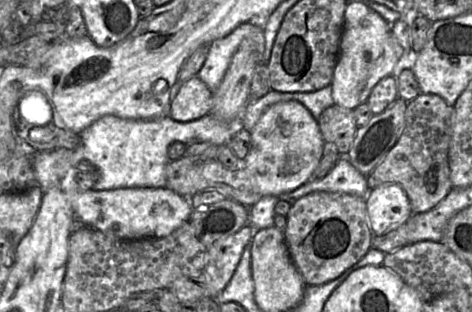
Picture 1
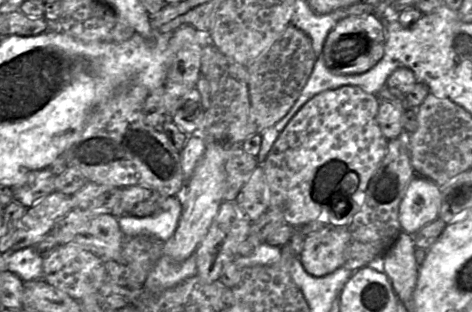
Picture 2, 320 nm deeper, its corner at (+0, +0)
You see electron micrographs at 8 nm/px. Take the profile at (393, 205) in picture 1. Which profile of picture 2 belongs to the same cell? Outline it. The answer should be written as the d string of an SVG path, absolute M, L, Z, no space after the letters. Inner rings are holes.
M415 176L400 203L399 222L402 231L414 235L439 217L441 187L433 181Z

